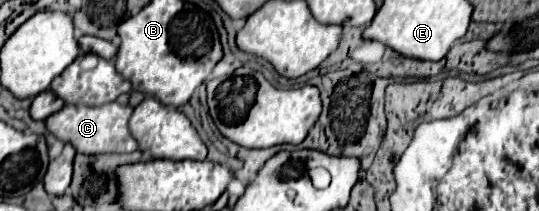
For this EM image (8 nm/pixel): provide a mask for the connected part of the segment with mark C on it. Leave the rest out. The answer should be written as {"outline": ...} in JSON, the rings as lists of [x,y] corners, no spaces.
{"outline":[[[108,103],[100,107],[86,107],[86,105],[64,105],[58,113],[50,115],[44,123],[46,129],[60,139],[62,143],[70,143],[76,147],[76,153],[84,155],[98,155],[98,153],[132,153],[138,149],[138,143],[132,139],[128,131],[128,119],[132,115],[130,105]]]}

